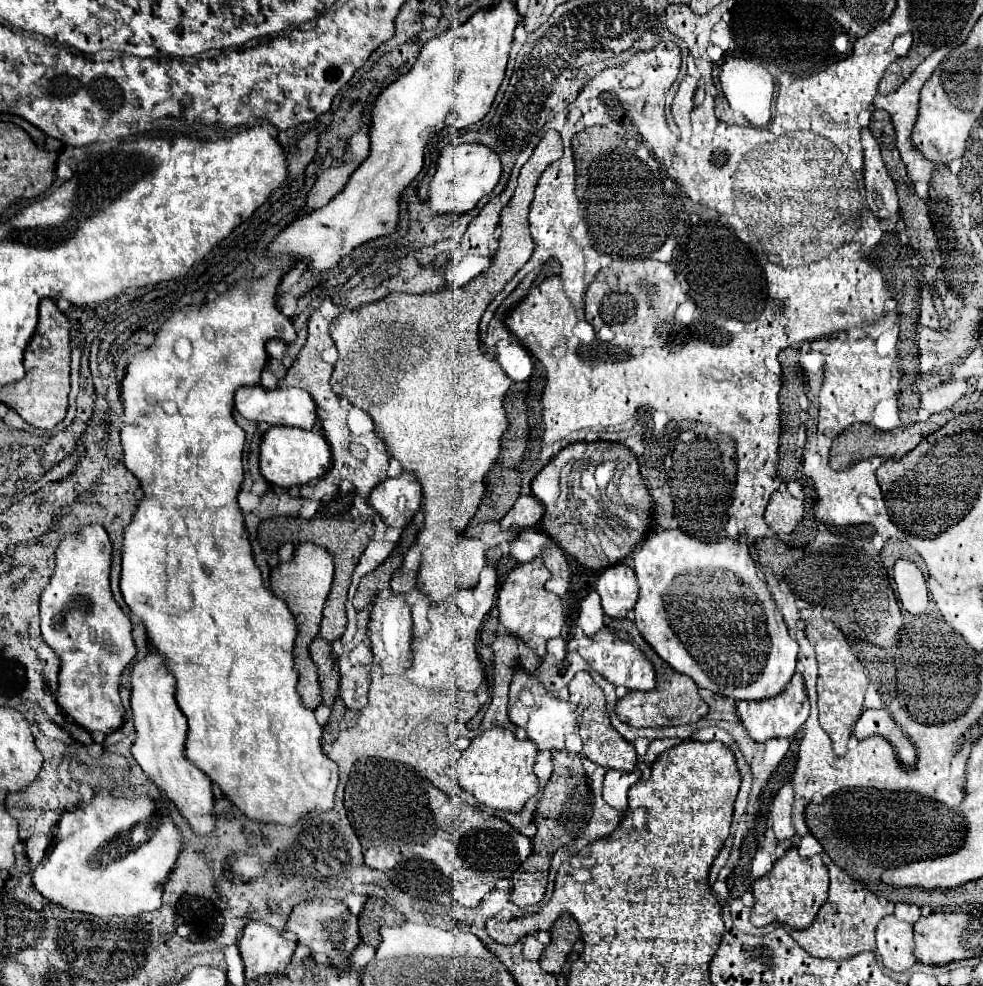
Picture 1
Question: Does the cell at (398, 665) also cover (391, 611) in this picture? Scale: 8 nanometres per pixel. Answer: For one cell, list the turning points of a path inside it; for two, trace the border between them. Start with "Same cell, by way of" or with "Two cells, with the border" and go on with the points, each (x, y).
Same cell, by way of (397, 665)

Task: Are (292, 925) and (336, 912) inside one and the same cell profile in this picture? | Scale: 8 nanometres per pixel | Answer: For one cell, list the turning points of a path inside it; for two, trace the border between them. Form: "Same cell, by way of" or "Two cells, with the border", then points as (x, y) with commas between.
Same cell, by way of (313, 915)

